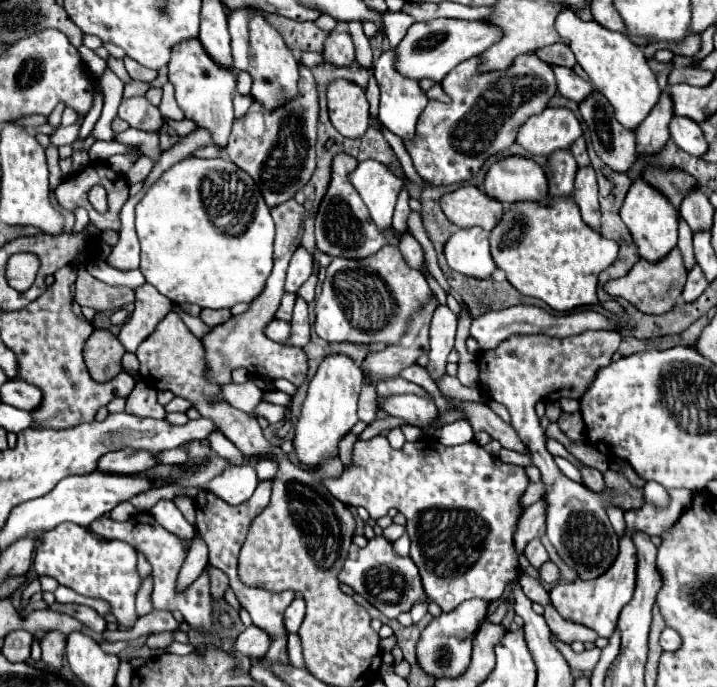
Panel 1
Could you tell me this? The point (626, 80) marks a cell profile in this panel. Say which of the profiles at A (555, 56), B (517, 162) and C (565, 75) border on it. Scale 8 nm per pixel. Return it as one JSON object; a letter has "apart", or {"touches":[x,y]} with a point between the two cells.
{"A":{"touches":[572,53]},"B":"apart","C":{"touches":[593,85]}}

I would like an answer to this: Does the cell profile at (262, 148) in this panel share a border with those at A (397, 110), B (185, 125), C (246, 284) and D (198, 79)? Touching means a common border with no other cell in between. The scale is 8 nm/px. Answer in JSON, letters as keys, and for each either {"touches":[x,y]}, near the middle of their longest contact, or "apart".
{"A":"apart","B":"apart","C":{"touches":[250,177]},"D":{"touches":[230,132]}}

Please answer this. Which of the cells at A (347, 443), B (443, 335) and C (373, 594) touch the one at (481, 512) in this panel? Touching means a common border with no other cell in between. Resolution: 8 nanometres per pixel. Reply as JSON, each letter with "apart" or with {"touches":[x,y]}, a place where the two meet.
{"A":{"touches":[352,454]},"B":"apart","C":{"touches":[420,576]}}

